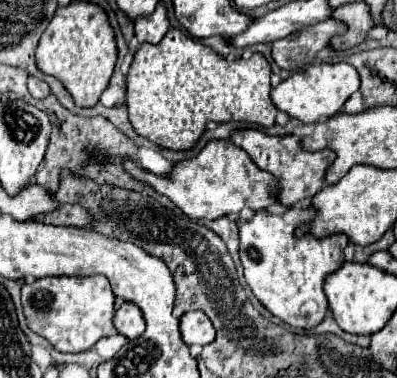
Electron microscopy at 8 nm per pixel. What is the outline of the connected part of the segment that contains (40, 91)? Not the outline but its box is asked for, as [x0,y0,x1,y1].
[28,75,50,99]

